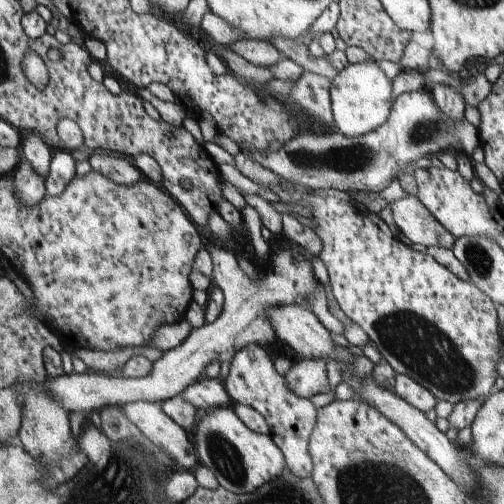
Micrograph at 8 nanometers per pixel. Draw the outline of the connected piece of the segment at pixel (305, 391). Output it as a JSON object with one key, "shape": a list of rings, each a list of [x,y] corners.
{"shape":[[[303,359],[292,365],[284,375],[288,390],[298,398],[312,398],[318,393],[329,392],[326,363],[322,359]]]}

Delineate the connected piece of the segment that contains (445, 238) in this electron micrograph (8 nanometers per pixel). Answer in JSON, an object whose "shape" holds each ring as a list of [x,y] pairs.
{"shape":[[[409,195],[391,203],[392,216],[401,234],[414,244],[430,247],[447,247],[455,245],[455,236],[424,206],[416,195]]]}

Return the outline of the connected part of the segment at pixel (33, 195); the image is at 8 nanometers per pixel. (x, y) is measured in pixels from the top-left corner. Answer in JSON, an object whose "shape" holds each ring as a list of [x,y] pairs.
{"shape":[[[21,157],[17,168],[14,170],[14,178],[16,186],[20,190],[20,198],[28,204],[28,206],[36,206],[42,202],[42,198],[47,194],[44,176],[36,174],[32,170],[32,166],[28,164],[28,160]]]}

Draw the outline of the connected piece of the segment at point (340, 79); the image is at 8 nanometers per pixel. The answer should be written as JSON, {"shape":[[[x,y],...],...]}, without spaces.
{"shape":[[[374,60],[361,63],[349,63],[343,70],[336,74],[336,78],[331,80],[331,101],[334,111],[335,126],[340,134],[346,134],[348,138],[356,138],[366,133],[371,133],[390,117],[390,102],[392,102],[392,82],[384,76],[384,72],[374,64]]]}

